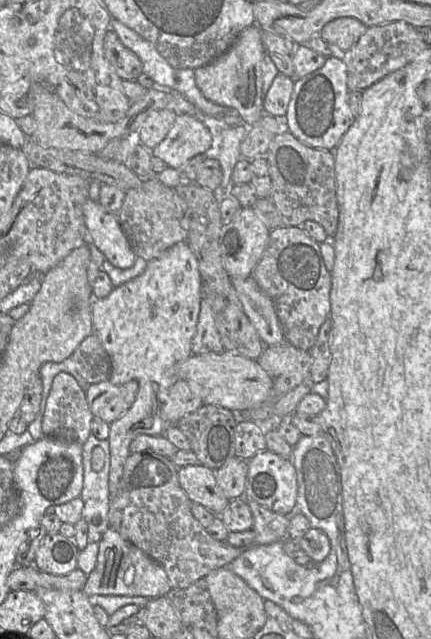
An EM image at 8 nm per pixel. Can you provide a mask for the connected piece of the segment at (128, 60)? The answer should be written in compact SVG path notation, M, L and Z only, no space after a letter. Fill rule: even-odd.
M109 29L104 37L106 58L116 74L123 80L136 80L143 72L140 58L120 41L118 35Z

